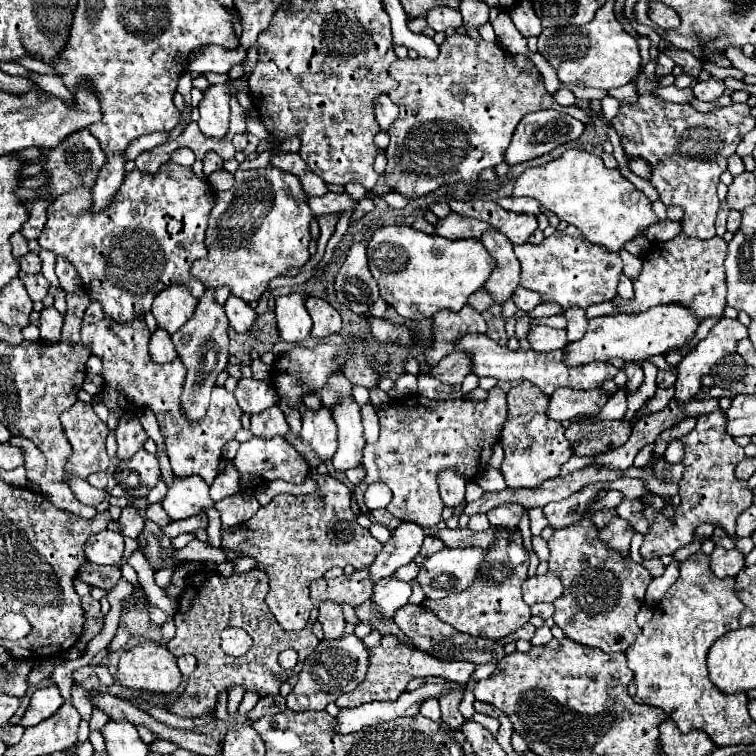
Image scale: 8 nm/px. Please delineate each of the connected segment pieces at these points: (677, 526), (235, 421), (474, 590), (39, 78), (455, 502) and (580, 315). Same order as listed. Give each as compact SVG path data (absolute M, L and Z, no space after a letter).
M724 411L700 415L696 427L680 439L684 445L684 475L678 483L680 505L676 507L674 519L662 513L654 515L640 547L642 559L658 559L662 555L672 555L676 549L688 545L694 539L694 529L702 523L712 523L714 527L724 529L730 539L736 539L736 517L752 505L754 495L748 483L740 481L734 473L740 459L744 459L744 449L736 445L732 435L726 433L726 425L728 417L724 415Z
M92 301L84 313L80 335L82 335L82 345L92 355L104 361L102 377L106 385L102 389L102 399L108 405L108 409L126 411L128 405L150 407L156 413L160 431L166 439L166 449L168 449L174 475L176 477L200 475L202 479L206 479L206 483L212 483L218 475L218 465L222 460L222 445L234 439L236 431L242 429L240 425L242 411L234 395L228 393L224 387L214 387L208 415L198 423L188 423L186 419L182 419L180 409L178 409L178 395L182 391L182 383L186 375L184 365L180 363L180 359L174 359L172 363L166 363L164 367L156 367L152 363L148 355L150 331L144 321L136 319L136 323L128 323L120 327L102 313L100 303Z
M520 531L510 535L504 533L500 535L500 539L496 539L496 547L488 549L488 559L484 559L484 567L480 567L480 579L476 579L476 583L468 591L448 595L438 601L424 599L422 605L434 611L442 621L450 623L460 633L500 639L512 635L516 629L526 625L532 617L530 605L522 601L522 593L520 593L520 585L528 577L526 571L528 571L528 551L522 545Z
M34 73L30 79L34 79L40 87L46 87L50 93L56 93L56 95L62 95L62 99L66 99L66 103L74 103L72 99L72 93L64 87L64 81L60 77L54 77L54 75L40 75L40 73Z
M444 471L438 479L440 485L440 497L444 501L446 507L450 509L458 509L460 503L464 501L464 479L460 479L460 475L452 473L452 471Z
M574 307L574 309L564 311L564 317L566 317L566 321L568 321L568 325L566 325L568 339L570 339L570 341L580 339L580 337L584 335L584 331L586 331L588 326L586 311L584 311L584 309L576 309L576 307Z

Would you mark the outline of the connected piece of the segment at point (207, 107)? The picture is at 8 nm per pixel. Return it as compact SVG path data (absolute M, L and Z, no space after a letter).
M210 85L204 91L204 99L198 103L200 109L200 131L206 137L222 137L228 131L230 117L230 91L226 85Z

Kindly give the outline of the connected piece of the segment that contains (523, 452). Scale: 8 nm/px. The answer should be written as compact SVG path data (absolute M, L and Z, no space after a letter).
M522 381L508 391L508 421L502 429L502 475L510 489L530 489L538 487L546 479L554 479L560 473L560 467L572 457L562 423L546 417L548 401L550 397L528 381Z

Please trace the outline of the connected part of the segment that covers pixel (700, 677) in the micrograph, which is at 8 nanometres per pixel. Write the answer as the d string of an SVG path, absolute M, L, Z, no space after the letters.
M702 551L694 553L680 565L680 577L676 583L668 589L664 599L656 605L652 619L642 627L642 633L634 641L632 647L628 647L628 667L634 671L636 679L636 695L648 703L662 707L670 719L678 725L682 733L690 733L694 729L708 733L708 737L716 745L749 745L752 744L752 717L748 715L748 695L736 693L736 695L724 695L722 691L716 691L712 681L708 679L706 669L706 651L712 647L716 639L726 635L728 631L734 631L740 627L738 619L744 609L744 603L736 597L734 591L734 577L716 579L708 567L708 555Z

